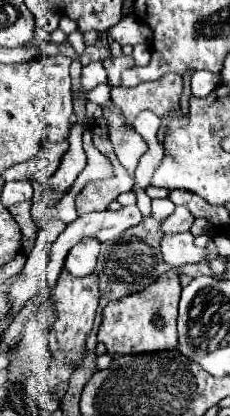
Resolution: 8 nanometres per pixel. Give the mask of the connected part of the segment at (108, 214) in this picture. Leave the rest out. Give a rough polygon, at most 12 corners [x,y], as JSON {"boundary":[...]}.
{"boundary":[[137,205],[77,217],[49,249],[49,289],[83,237],[111,241],[141,223]]}

